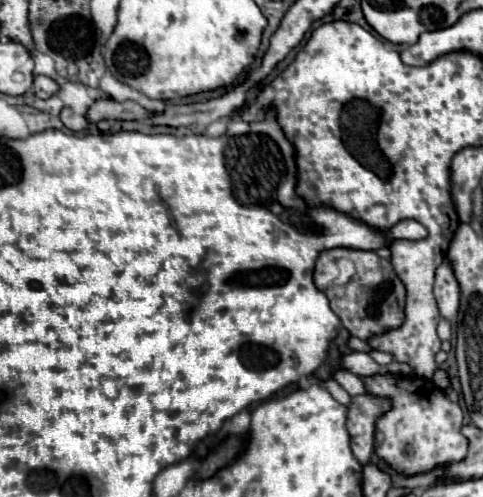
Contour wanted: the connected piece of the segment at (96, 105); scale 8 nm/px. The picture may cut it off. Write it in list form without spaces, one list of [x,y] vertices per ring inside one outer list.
[[[98,99],[90,105],[90,109],[86,111],[86,119],[90,123],[98,123],[102,119],[148,119],[150,111],[146,111],[144,107],[132,103],[132,101],[126,101],[126,103],[118,103],[118,101],[112,101],[112,99]]]

